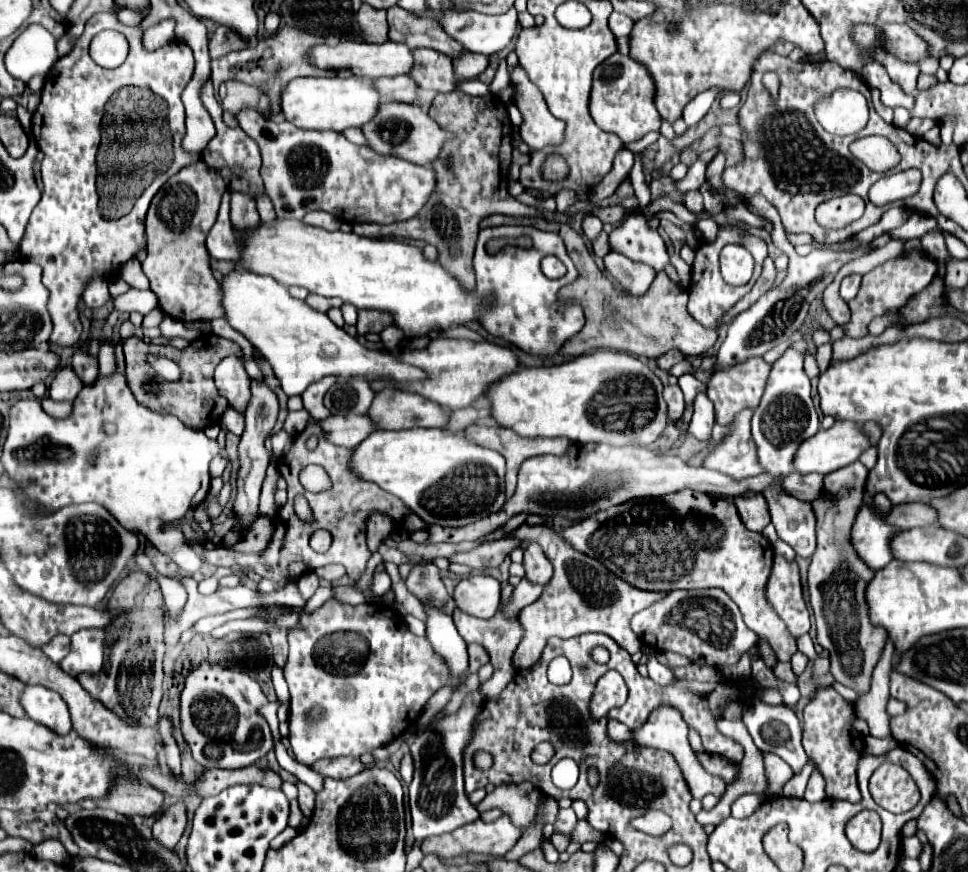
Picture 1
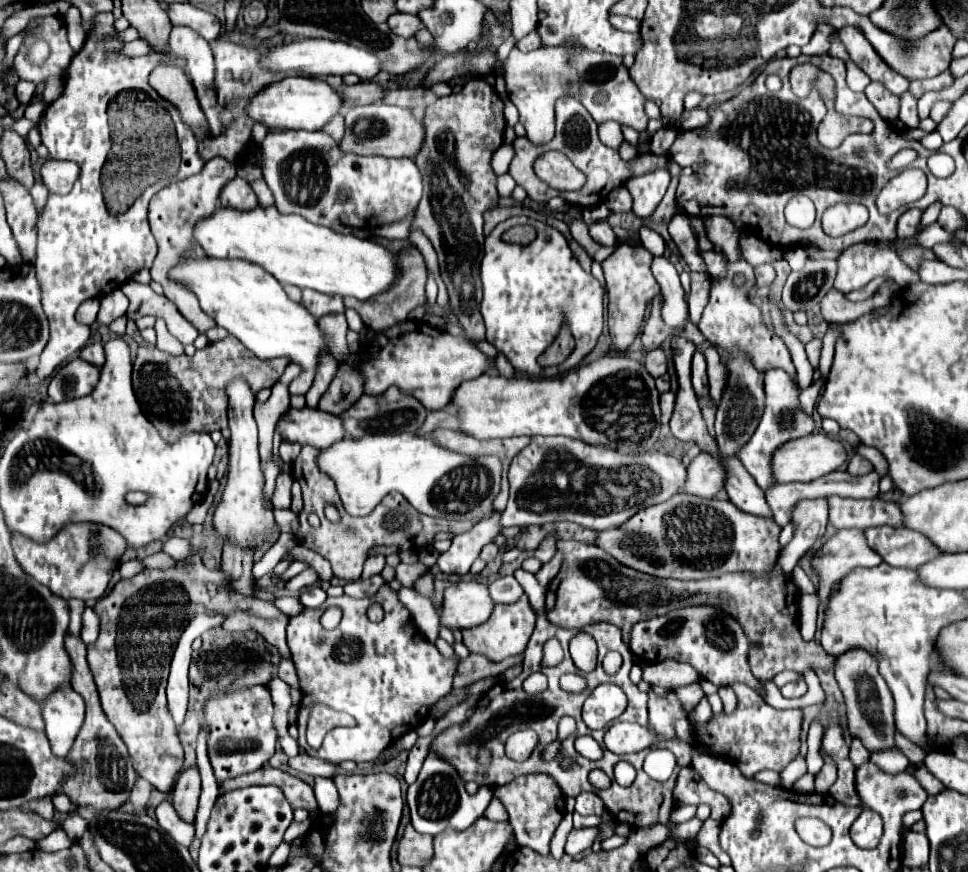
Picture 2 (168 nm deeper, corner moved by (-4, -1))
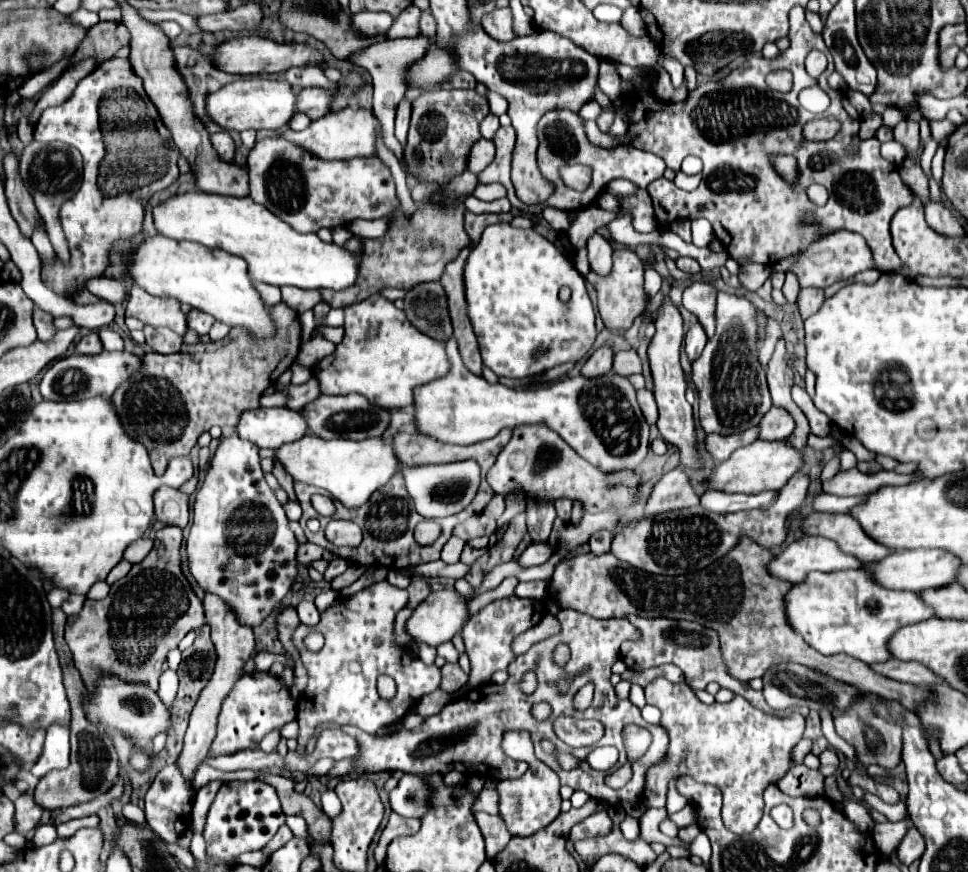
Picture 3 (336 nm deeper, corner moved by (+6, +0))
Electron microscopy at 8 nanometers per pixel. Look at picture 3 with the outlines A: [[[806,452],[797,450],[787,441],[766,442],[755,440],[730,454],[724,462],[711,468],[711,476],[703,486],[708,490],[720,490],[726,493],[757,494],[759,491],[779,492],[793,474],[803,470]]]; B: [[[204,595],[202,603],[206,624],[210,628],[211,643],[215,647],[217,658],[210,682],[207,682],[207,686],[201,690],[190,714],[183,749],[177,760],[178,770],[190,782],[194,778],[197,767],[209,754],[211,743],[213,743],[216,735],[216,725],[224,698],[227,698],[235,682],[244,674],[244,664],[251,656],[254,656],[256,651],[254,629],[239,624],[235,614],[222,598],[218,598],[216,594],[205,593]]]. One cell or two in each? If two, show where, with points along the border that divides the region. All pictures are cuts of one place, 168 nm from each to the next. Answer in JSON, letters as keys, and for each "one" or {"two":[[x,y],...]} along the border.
{"A":"one","B":"one"}

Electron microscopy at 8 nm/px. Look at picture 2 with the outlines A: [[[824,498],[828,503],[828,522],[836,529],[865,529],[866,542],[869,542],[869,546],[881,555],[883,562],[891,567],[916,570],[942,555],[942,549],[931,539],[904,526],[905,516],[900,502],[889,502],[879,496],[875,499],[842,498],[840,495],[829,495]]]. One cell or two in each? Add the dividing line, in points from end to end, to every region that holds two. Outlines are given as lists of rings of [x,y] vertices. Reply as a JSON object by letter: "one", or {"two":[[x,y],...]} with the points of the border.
{"A":{"two":[[904,526],[870,526],[865,530]]}}

